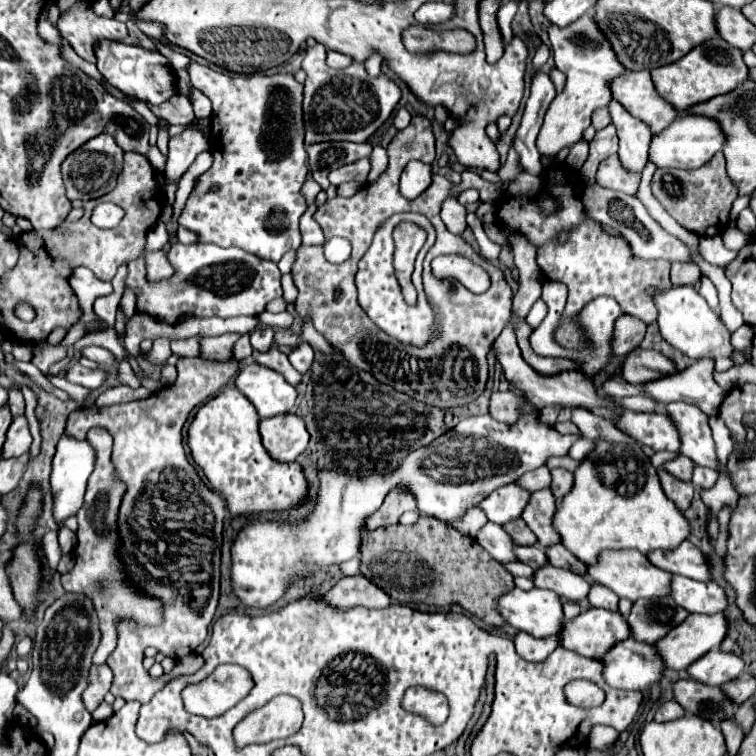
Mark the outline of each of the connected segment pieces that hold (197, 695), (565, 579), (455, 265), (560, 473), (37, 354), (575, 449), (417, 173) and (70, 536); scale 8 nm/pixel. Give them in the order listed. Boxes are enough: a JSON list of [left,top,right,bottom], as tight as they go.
[[184,666,252,718],[532,564,590,602],[432,254,490,294],[550,468,572,498],[31,346,68,376],[568,438,592,460],[400,160,432,198],[58,526,77,554]]

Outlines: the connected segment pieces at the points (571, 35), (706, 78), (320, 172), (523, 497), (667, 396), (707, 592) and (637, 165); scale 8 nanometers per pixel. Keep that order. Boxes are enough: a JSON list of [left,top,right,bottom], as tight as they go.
[[536,12,624,158],[652,38,748,112],[308,142,372,184],[478,484,530,524],[644,358,726,416],[670,576,726,614],[608,102,652,174]]

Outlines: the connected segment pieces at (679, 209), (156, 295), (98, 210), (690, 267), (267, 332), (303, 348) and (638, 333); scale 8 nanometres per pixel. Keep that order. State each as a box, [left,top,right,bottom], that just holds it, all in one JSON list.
[[652,152,738,236],[124,244,282,324],[91,203,121,228],[670,262,700,284],[250,326,274,352],[288,342,314,372],[612,316,646,358]]

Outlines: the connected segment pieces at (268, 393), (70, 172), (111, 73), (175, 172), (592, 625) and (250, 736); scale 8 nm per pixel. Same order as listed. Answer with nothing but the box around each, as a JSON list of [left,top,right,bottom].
[[234,364,298,418],[62,134,124,200],[94,40,176,104],[162,118,210,204],[560,608,628,658],[234,694,302,748]]

